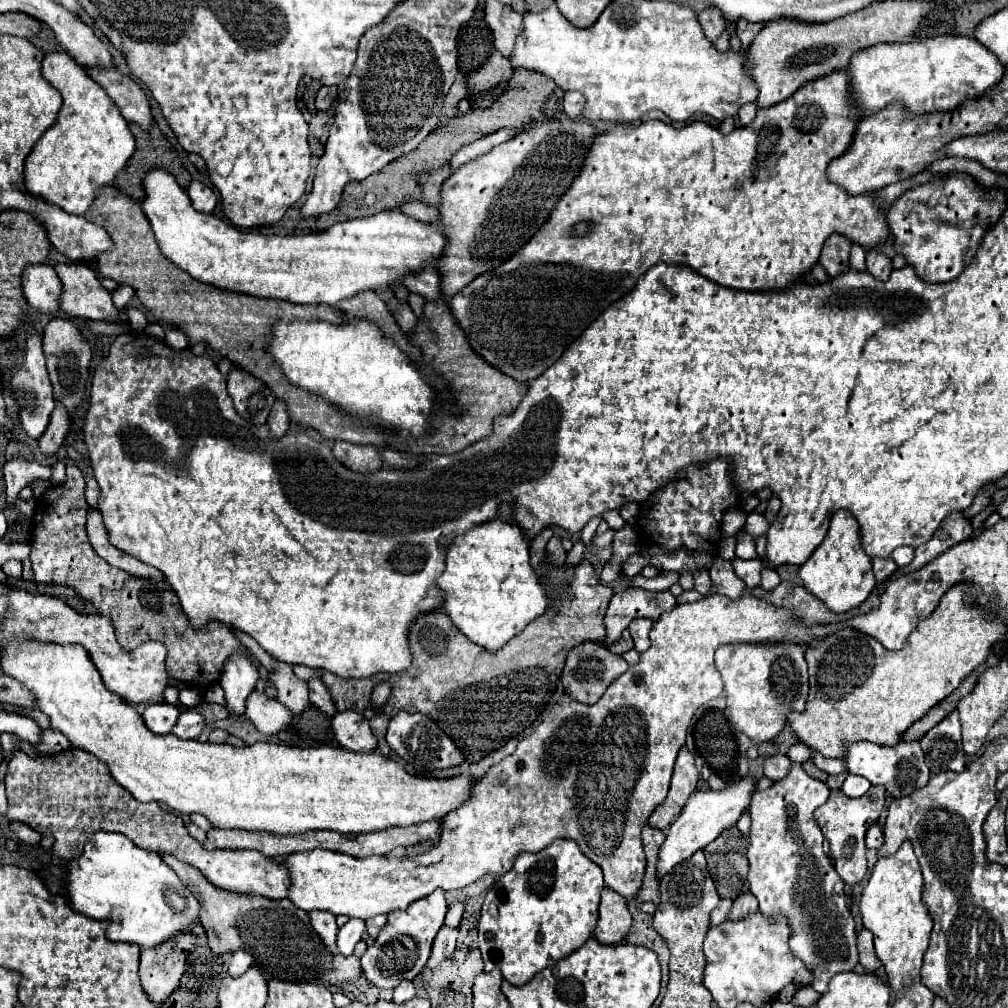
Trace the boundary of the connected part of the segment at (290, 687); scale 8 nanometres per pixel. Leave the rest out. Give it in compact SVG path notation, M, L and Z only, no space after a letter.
M273 660L273 670L269 672L269 682L277 688L277 700L293 714L299 716L303 710L311 706L307 682L299 680L289 664L281 664Z

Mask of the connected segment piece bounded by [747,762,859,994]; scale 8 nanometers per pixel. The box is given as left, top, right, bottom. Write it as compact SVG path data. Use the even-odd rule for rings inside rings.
M791 764L785 778L773 782L771 788L763 792L755 792L751 798L751 840L747 848L749 858L749 884L751 894L759 900L759 910L763 916L777 920L777 916L783 916L789 924L791 936L789 936L789 948L791 952L811 970L811 988L817 992L825 992L829 980L839 974L853 970L859 962L857 958L857 934L855 934L855 922L853 916L845 904L845 882L837 876L837 870L833 868L831 860L823 854L823 834L813 818L813 812L817 806L825 804L831 790L825 782L811 778L801 764Z

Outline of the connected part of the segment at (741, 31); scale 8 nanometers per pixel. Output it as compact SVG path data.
M739 20L737 22L737 36L741 40L741 46L747 48L751 44L751 40L759 34L761 28L763 28L763 24L753 24L753 22L747 22L747 20Z

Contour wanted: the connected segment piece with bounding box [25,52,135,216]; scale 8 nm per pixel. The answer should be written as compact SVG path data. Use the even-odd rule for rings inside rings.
M51 52L43 58L43 78L63 96L57 122L39 138L25 162L25 186L31 194L63 208L69 214L85 216L99 188L113 186L115 176L133 156L135 138L129 124L105 90L65 52Z

